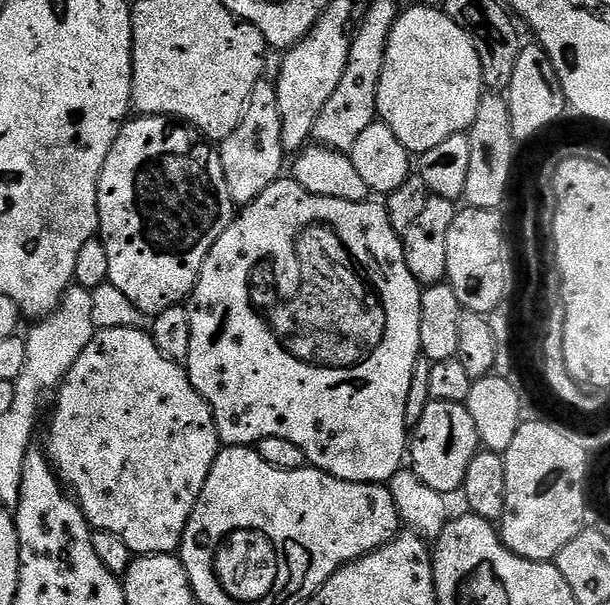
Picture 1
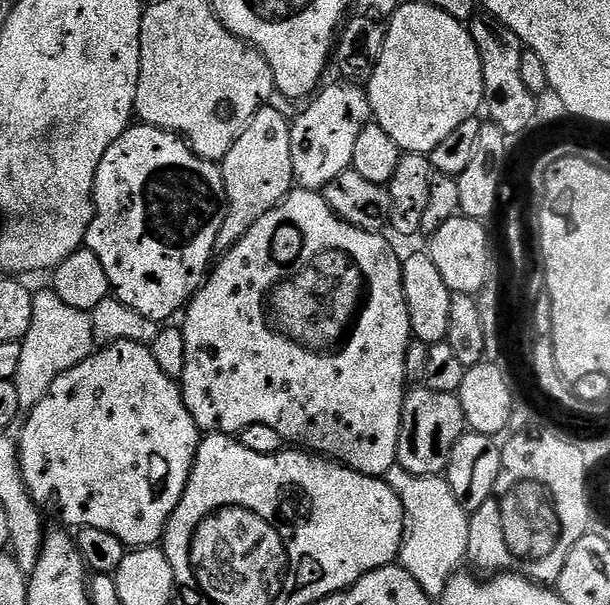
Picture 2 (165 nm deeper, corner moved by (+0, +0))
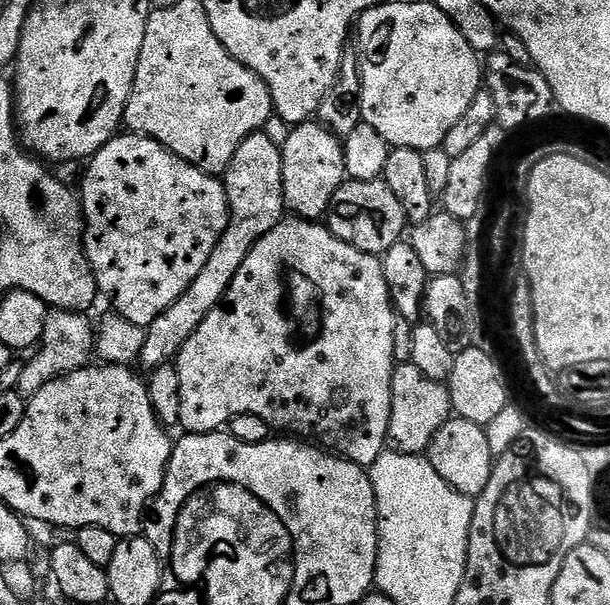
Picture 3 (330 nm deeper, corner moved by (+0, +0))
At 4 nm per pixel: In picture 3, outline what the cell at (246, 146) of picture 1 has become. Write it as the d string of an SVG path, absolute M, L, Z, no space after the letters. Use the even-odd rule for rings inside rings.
M264 130L250 134L246 142L238 146L238 154L234 154L230 166L223 172L222 179L228 199L228 225L224 236L218 246L214 246L206 266L202 266L202 274L198 274L191 286L165 312L158 314L154 322L146 326L139 367L151 370L175 361L182 346L190 342L194 330L198 330L198 326L206 322L210 310L220 305L222 298L230 290L230 282L234 282L234 274L242 270L242 262L246 262L250 250L254 250L256 243L285 219L281 145L277 141L275 144L268 134Z

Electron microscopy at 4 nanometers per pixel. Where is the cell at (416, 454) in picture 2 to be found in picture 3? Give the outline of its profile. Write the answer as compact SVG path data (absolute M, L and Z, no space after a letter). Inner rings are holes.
M397 364L392 372L390 386L390 426L388 444L402 454L418 456L427 453L434 434L442 430L447 420L453 419L452 399L447 383L439 384L434 378L426 378L422 370L413 364Z

